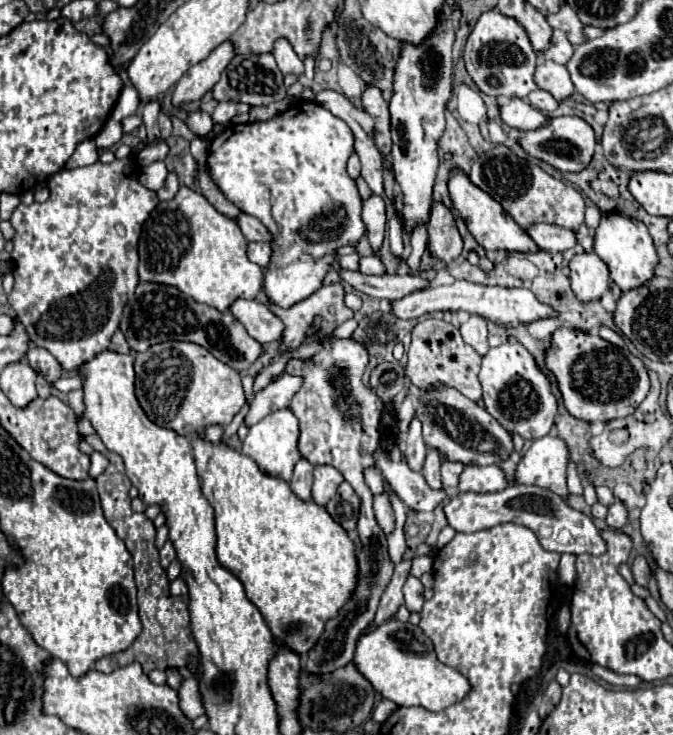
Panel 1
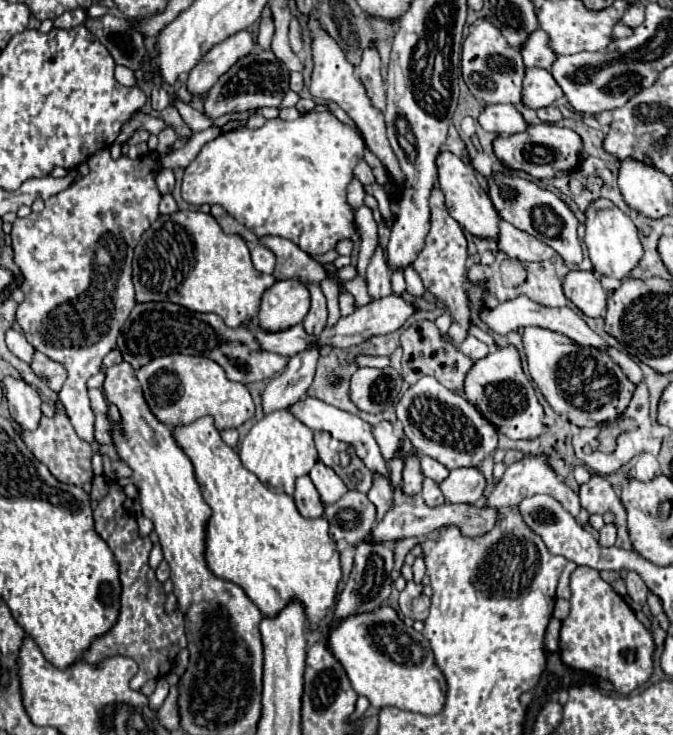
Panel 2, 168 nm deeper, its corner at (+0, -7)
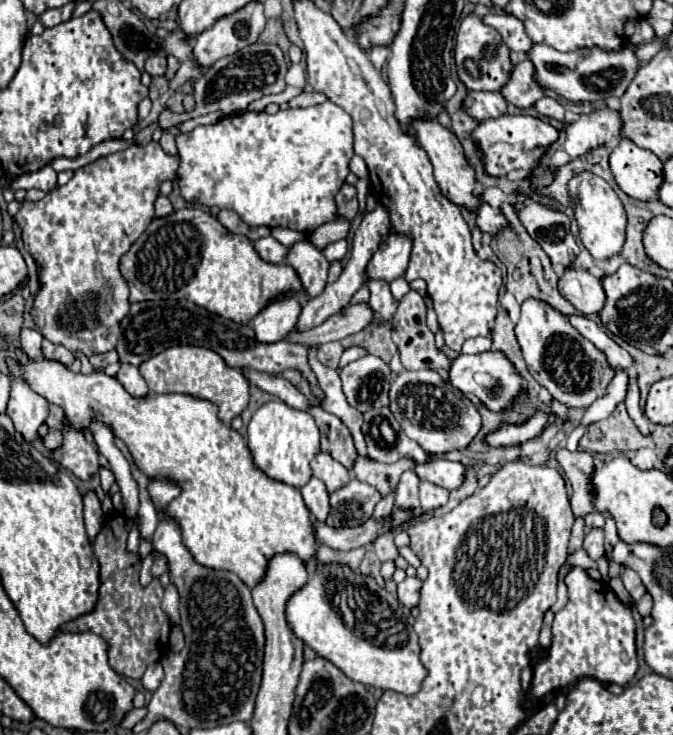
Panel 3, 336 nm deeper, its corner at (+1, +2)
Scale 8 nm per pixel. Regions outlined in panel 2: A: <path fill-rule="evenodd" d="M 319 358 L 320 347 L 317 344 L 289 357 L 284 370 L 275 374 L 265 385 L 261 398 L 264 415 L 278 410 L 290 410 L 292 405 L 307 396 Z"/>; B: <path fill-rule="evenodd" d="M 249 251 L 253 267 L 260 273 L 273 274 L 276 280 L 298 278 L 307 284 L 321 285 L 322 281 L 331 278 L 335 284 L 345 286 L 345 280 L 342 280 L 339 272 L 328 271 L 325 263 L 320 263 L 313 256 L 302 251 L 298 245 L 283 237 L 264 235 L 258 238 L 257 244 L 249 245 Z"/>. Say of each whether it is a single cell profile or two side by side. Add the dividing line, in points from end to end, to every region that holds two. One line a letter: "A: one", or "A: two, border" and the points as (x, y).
A: one
B: two, border (257, 244), (265, 246), (275, 257), (273, 273)

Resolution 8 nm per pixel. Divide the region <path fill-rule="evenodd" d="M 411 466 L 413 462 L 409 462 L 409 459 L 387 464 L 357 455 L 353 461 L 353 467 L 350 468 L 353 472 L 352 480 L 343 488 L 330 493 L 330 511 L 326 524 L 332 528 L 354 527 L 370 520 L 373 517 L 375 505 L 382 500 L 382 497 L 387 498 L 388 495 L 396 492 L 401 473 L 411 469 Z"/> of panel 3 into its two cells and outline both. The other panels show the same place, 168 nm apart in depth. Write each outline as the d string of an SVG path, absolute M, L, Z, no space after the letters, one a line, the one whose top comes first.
M357 455L350 471L353 472L354 479L373 486L379 491L379 495L387 498L396 492L401 473L411 469L411 466L413 462L409 462L409 459L387 464Z
M352 478L347 485L330 493L326 524L332 528L354 527L373 517L375 505L382 500L373 486Z

